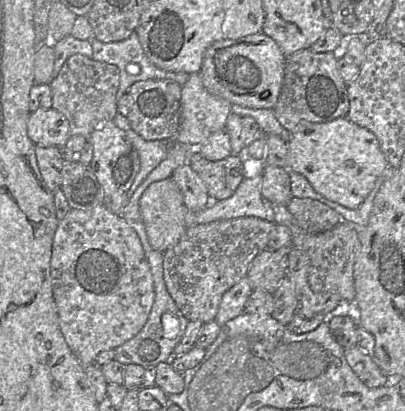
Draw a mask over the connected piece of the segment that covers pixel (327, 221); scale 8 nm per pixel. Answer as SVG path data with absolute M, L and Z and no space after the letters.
M292 198L286 208L308 233L327 231L341 222L335 210L310 198Z

